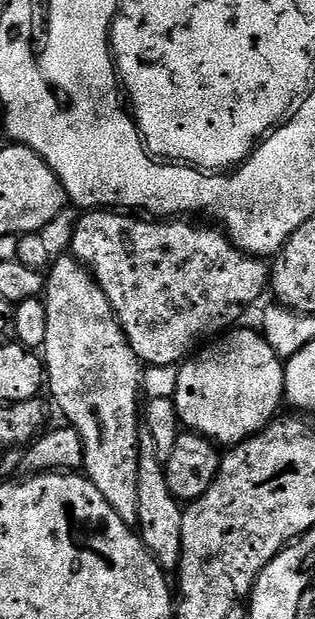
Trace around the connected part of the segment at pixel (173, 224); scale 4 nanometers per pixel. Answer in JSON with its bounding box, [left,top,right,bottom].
[72,210,271,366]

